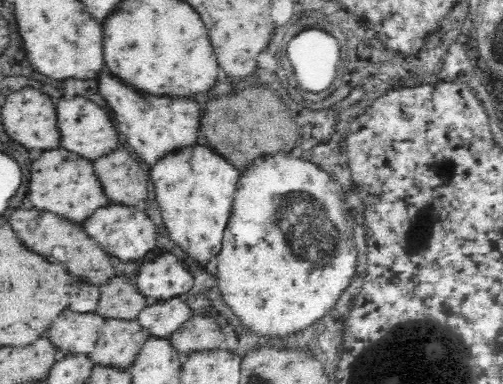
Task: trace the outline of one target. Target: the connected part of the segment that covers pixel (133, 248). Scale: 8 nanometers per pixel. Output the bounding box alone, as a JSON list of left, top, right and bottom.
[84,205,156,261]

